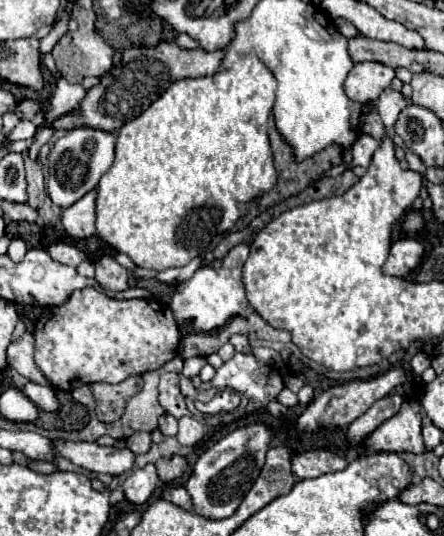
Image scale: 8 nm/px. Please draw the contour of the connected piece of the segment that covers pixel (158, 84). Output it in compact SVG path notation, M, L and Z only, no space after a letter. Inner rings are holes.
M160 42L154 48L130 48L126 50L122 64L114 68L114 74L104 74L100 84L92 86L78 108L70 110L68 114L48 120L46 114L50 110L50 102L22 98L16 104L16 116L22 120L32 120L38 128L54 128L54 130L72 130L74 126L94 126L94 130L106 130L110 134L118 132L126 122L134 120L142 114L172 82L182 78L198 78L218 72L222 56L226 48L218 52L204 52L204 50L182 50L174 42Z

